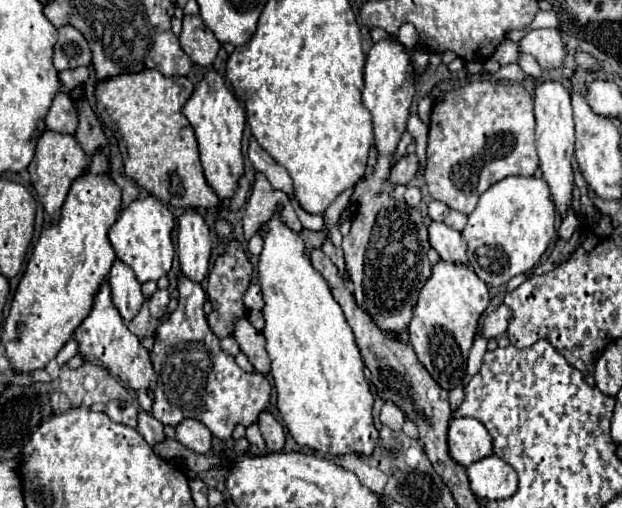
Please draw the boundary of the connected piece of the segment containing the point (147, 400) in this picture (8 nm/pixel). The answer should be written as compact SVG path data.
M107 283L101 285L99 293L95 295L95 303L93 303L89 317L79 325L73 339L79 343L79 353L83 353L87 361L101 361L103 367L109 369L111 373L115 373L115 377L125 387L135 391L141 409L151 413L153 401L155 401L153 389L157 385L157 375L153 371L153 363L149 359L149 353L141 347L139 339L133 333L129 333L123 319L119 317L119 311L115 309L115 305L111 301L111 291L109 291Z

